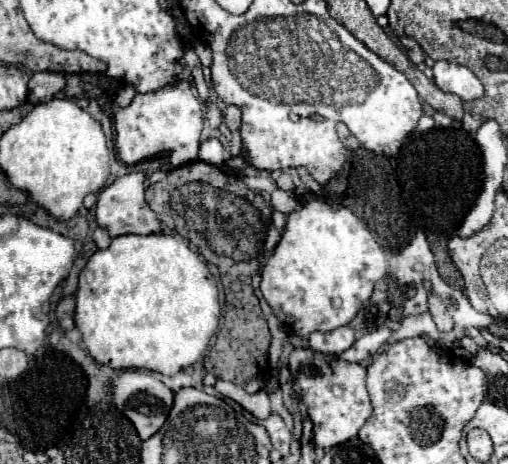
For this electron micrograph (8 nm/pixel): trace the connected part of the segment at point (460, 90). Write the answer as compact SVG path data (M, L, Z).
M437 60L433 70L435 70L435 84L443 92L457 94L463 100L475 100L483 96L483 84L469 68L449 60Z

